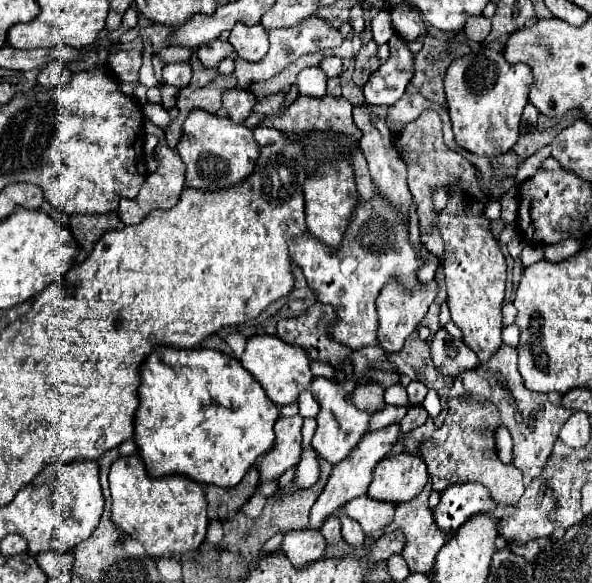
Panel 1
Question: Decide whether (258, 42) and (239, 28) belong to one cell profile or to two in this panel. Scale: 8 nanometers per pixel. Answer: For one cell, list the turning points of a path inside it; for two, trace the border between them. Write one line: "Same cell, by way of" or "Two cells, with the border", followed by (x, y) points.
Same cell, by way of (248, 42)

